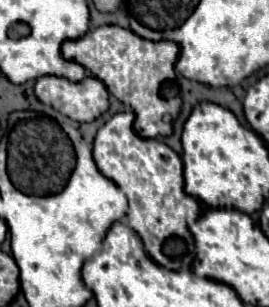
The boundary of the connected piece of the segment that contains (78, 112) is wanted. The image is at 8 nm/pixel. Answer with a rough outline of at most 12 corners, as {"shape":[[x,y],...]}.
{"shape":[[92,75],[78,83],[40,77],[36,97],[74,121],[110,107]]}

